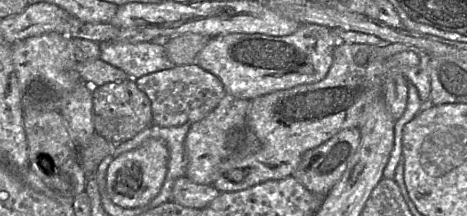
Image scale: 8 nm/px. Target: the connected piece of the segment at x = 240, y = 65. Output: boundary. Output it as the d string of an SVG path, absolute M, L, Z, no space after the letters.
M303 24L287 36L234 33L211 38L198 54L195 63L217 76L228 94L252 101L258 97L299 85L323 80L333 63L333 52L339 40L332 29L316 24Z

